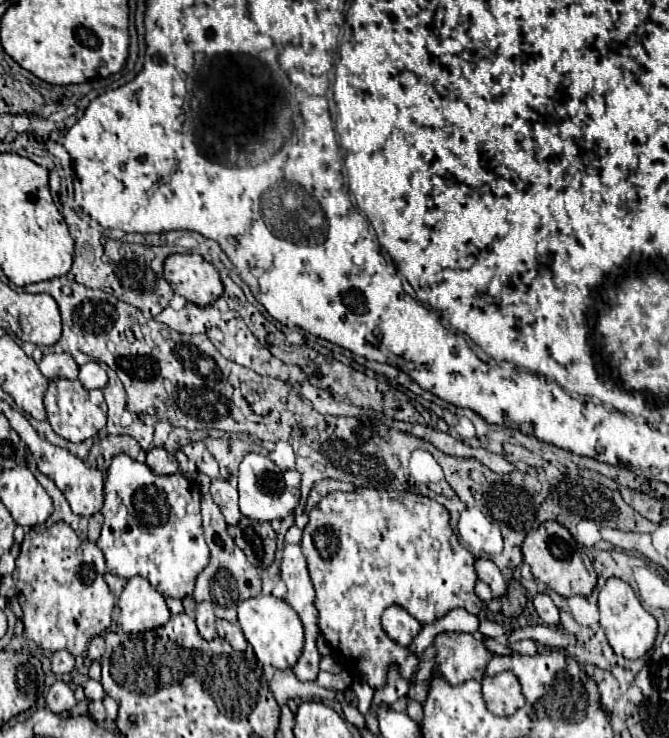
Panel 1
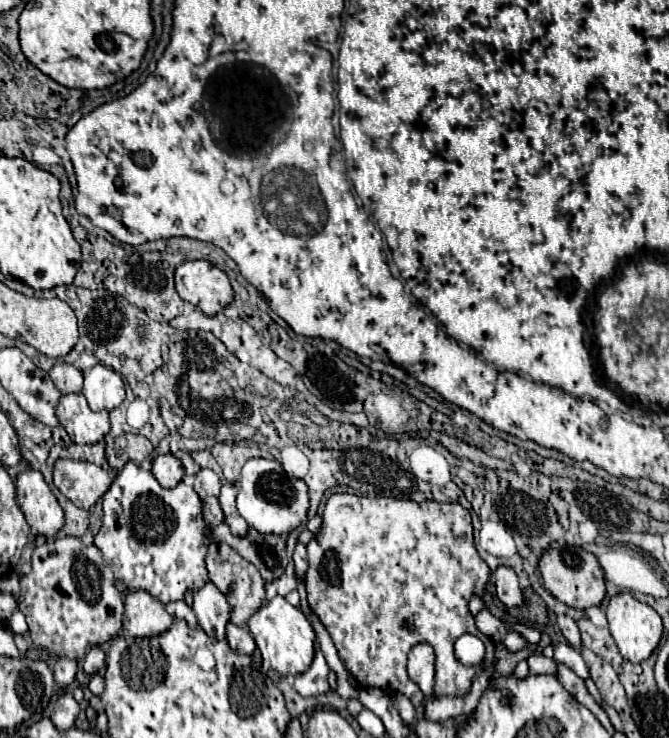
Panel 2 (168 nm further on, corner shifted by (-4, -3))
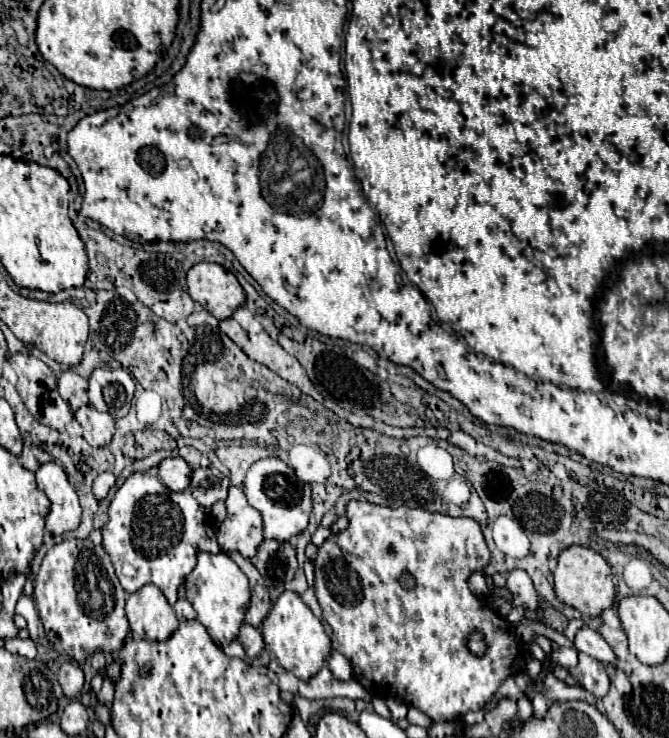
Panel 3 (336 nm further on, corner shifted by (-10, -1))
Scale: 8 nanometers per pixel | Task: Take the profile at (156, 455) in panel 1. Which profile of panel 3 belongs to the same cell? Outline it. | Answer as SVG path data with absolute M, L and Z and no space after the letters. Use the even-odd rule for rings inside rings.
M182 457L164 459L158 465L158 477L170 491L184 491L190 485L190 467Z

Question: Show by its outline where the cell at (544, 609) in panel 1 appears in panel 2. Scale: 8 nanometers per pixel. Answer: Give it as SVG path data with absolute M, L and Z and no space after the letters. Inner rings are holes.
M558 615L556 617L556 627L562 631L562 635L566 637L566 641L574 647L574 649L580 649L580 637L578 637L578 627L576 623L568 617L568 615Z

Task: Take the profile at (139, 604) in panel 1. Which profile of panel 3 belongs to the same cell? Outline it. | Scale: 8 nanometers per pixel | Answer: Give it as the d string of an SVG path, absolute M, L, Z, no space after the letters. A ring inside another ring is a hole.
M152 585L128 595L126 617L130 621L132 635L148 641L164 641L178 627L174 609L164 599L162 591L156 591Z

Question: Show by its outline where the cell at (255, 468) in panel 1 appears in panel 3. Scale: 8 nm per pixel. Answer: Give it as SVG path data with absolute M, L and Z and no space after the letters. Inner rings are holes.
M278 457L260 459L248 469L244 479L244 493L248 497L248 503L262 513L264 539L288 541L308 527L308 517L312 513L310 485L296 481L296 473Z

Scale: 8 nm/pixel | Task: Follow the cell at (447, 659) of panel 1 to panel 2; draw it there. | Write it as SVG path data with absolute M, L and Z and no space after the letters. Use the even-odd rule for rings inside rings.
M332 495L326 501L324 513L322 513L322 525L320 525L318 533L314 535L314 539L306 545L306 549L308 549L308 559L310 559L310 569L308 569L308 575L306 575L308 603L310 603L312 611L320 617L322 625L326 627L326 631L330 633L330 637L332 637L336 649L338 649L338 657L344 661L344 667L348 669L348 673L352 673L352 677L360 683L360 687L380 687L386 693L398 691L398 693L406 695L412 701L412 705L416 707L418 717L422 717L424 695L418 689L418 685L414 681L410 681L410 677L406 673L406 655L414 645L428 643L428 645L432 645L432 649L436 649L436 685L434 685L436 695L464 695L470 689L472 677L494 661L494 643L490 639L486 639L484 635L480 635L480 631L474 625L474 617L468 611L468 601L472 599L472 595L476 595L476 589L486 589L486 585L488 585L488 581L492 577L492 571L480 559L480 555L478 555L478 551L474 547L472 519L470 519L470 513L460 503L436 503L436 501L416 503L416 501L408 501L408 499L396 499L396 497L374 497L374 499L370 499L370 497L358 497L358 495ZM466 633L480 637L482 643L486 645L486 657L476 667L462 665L456 659L456 655L452 653L456 639L466 635Z

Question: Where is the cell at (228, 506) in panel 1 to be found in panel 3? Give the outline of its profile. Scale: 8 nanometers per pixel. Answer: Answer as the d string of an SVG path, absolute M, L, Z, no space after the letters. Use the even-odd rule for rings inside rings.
M230 485L226 507L228 517L216 533L218 545L222 551L236 551L246 559L252 559L258 545L264 541L260 513L248 505L244 491L234 485Z

